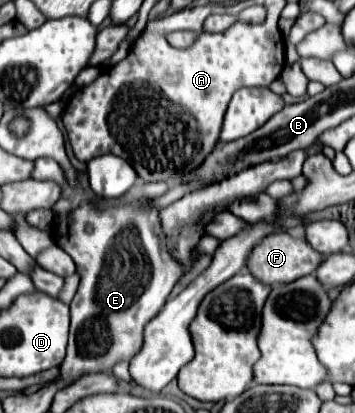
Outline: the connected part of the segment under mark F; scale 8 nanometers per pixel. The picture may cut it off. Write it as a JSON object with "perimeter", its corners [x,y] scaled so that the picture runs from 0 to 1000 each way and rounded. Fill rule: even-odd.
{"perimeter":[[[763,564],[724,598],[713,598],[696,627],[696,651],[735,685],[775,690],[775,685],[820,685],[842,671],[876,666],[887,661],[899,637],[904,617],[887,603],[876,603],[854,574],[820,574],[814,564]]]}

